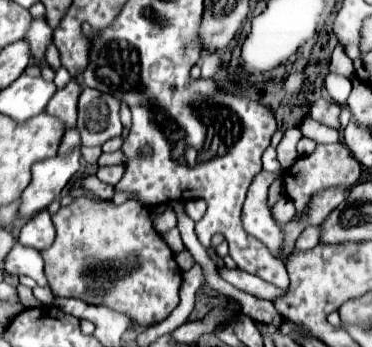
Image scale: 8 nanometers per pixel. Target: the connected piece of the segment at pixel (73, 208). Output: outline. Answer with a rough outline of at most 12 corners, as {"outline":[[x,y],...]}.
{"outline":[[77,197],[41,251],[55,297],[149,327],[181,269],[137,201]]}

